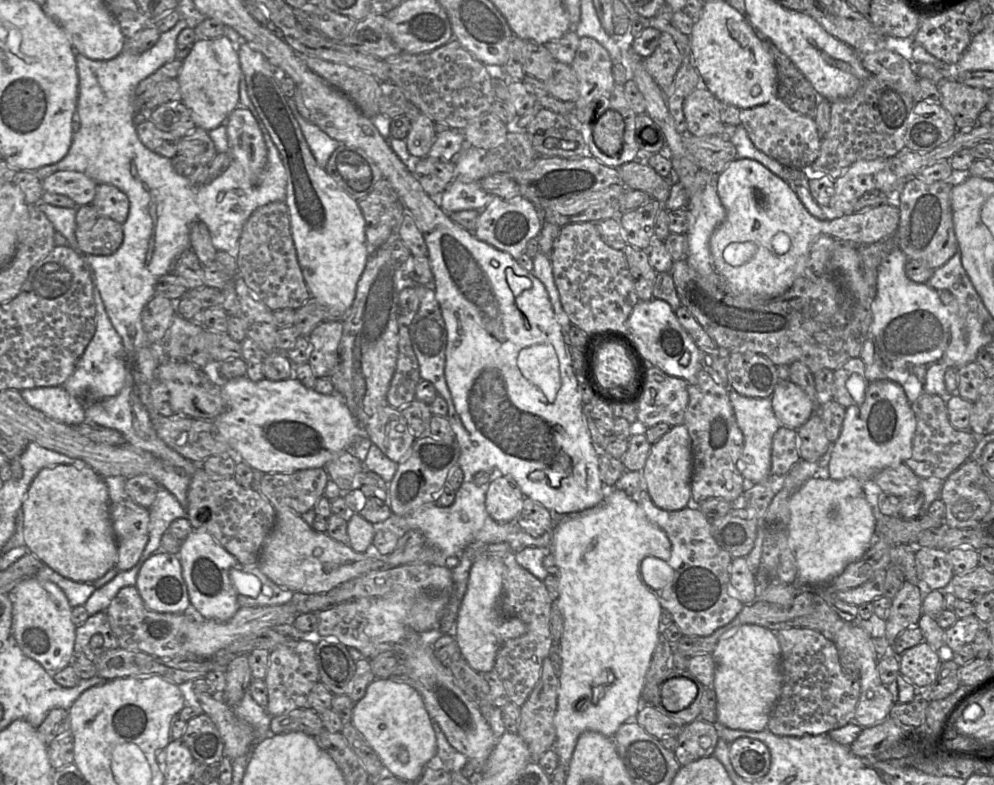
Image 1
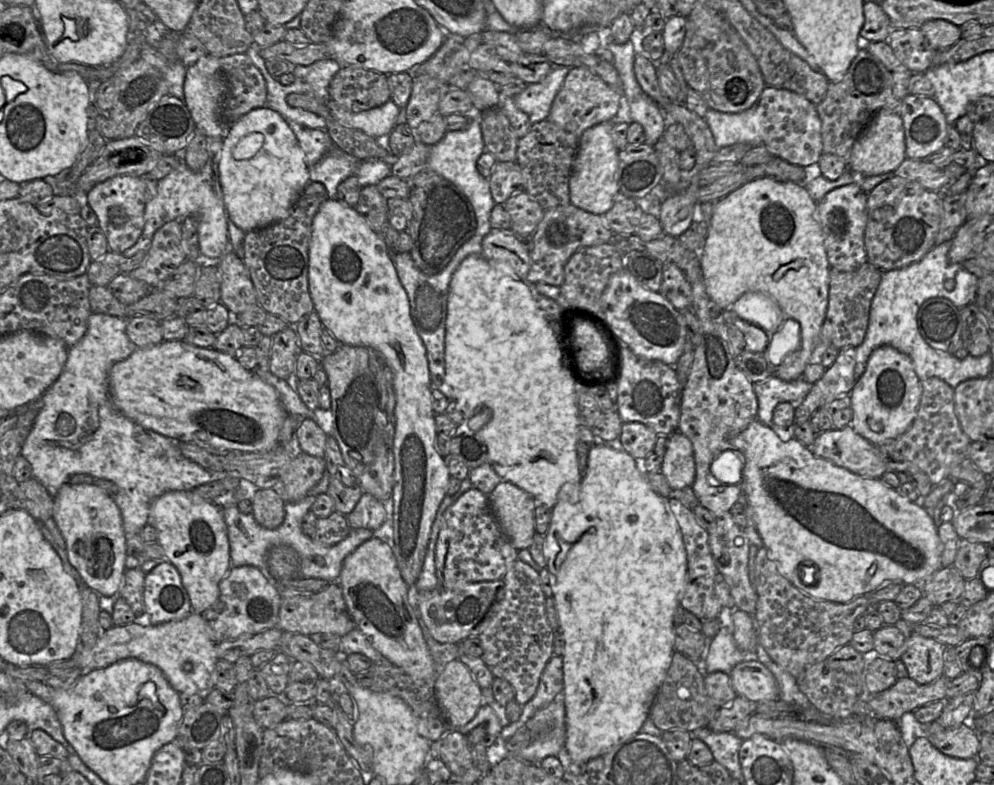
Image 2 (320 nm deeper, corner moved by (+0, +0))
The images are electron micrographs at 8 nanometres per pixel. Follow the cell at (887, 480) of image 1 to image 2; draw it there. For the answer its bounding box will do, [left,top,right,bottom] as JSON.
[808,426,887,478]

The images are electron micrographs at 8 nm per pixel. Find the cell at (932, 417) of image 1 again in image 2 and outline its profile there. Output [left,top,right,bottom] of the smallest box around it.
[878,378,972,486]

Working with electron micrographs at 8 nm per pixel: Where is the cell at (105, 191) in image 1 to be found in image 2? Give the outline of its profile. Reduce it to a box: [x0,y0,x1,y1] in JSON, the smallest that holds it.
[83,175,147,254]

